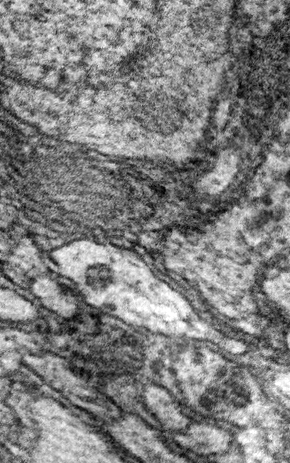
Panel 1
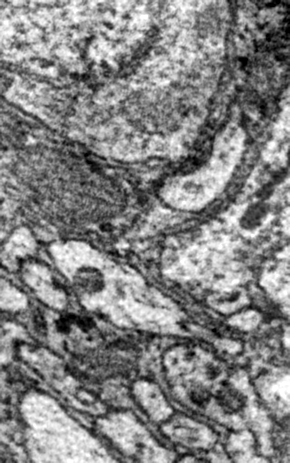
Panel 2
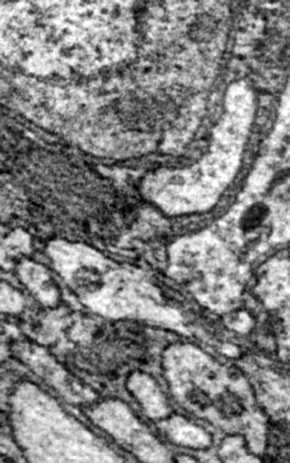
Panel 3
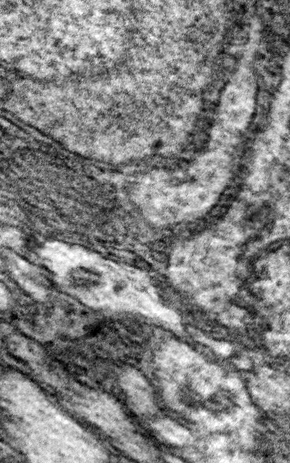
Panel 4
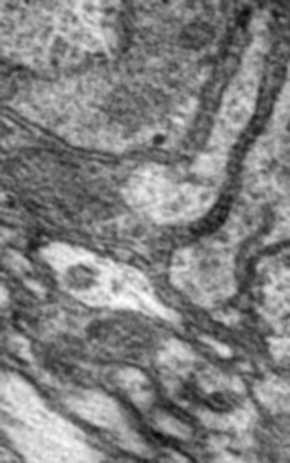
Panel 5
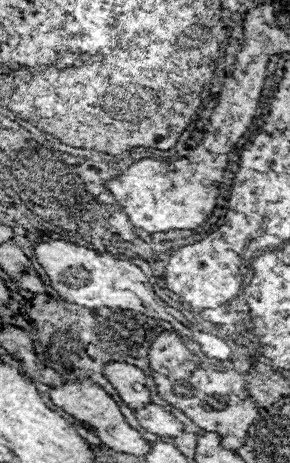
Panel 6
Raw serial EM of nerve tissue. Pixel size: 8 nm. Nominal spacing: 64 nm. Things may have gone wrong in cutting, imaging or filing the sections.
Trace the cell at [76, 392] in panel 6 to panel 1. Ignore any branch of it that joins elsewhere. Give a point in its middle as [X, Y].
[142, 441]

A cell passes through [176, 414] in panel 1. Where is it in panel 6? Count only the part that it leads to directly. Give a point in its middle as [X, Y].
[131, 383]

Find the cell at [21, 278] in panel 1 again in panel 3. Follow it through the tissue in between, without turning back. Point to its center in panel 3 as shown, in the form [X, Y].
[19, 243]

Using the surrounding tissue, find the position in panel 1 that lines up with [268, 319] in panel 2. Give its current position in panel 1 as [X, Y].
[270, 322]

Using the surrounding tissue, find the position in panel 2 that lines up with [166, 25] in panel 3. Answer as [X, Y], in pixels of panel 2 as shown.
[171, 20]

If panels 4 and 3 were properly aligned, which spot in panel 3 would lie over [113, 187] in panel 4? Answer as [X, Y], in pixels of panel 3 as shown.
[114, 180]

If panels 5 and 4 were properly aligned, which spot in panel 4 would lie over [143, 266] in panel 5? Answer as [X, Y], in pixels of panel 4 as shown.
[143, 267]

